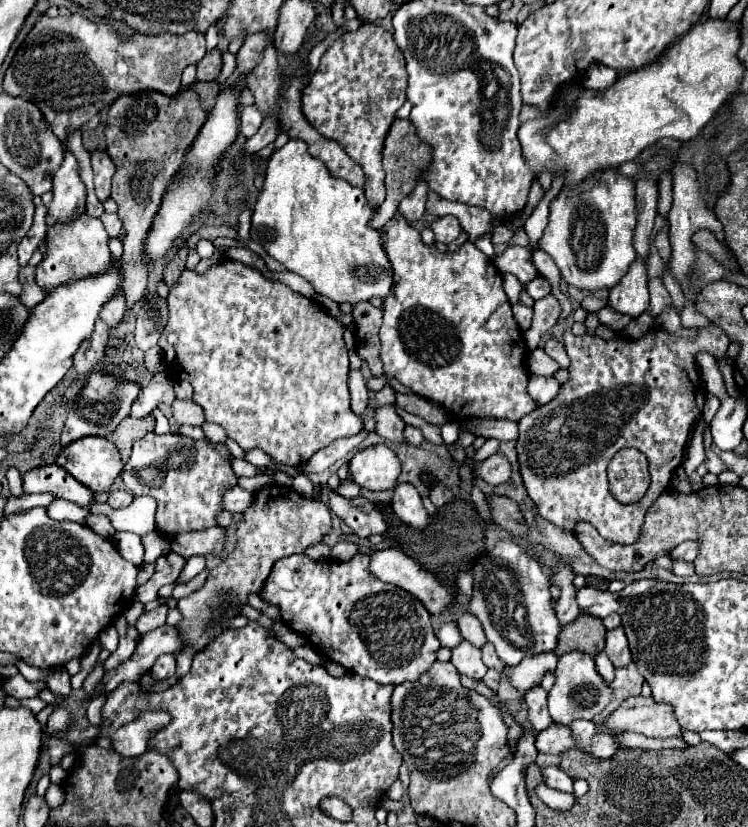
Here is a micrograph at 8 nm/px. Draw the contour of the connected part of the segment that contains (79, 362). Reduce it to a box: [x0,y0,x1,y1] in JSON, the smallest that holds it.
[73,320,109,374]

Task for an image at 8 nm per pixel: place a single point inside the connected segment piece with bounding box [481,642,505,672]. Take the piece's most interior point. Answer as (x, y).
(490, 658)

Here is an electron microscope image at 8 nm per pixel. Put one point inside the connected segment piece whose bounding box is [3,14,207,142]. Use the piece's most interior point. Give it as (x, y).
(70, 67)

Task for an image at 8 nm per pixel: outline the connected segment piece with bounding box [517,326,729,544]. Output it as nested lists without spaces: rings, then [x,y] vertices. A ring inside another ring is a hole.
[[[717,326],[701,328],[695,342],[677,338],[669,332],[649,332],[637,340],[616,336],[613,342],[605,342],[599,336],[573,336],[567,330],[565,350],[571,360],[569,380],[561,384],[559,394],[549,404],[537,406],[537,410],[529,412],[519,422],[519,472],[527,494],[535,502],[541,518],[569,532],[575,530],[579,520],[585,520],[611,542],[635,542],[635,538],[641,536],[641,526],[645,522],[649,506],[661,492],[669,488],[675,470],[683,464],[689,430],[703,414],[705,386],[695,364],[695,354],[699,350],[707,350],[709,354],[719,358],[727,352],[727,346],[729,340]],[[621,448],[635,448],[649,460],[651,486],[639,504],[623,506],[609,492],[607,464]]]

